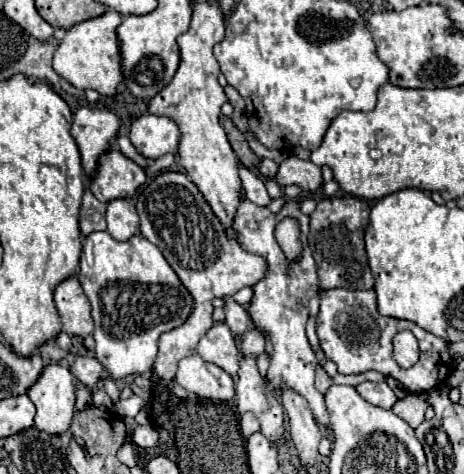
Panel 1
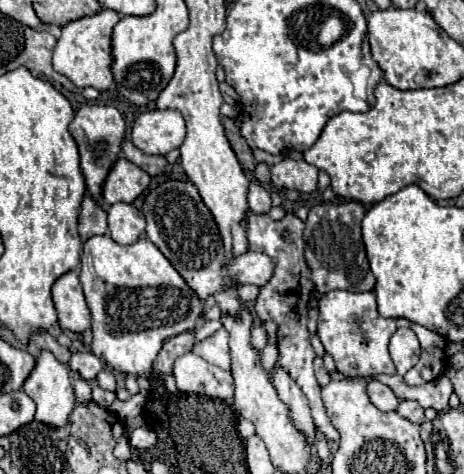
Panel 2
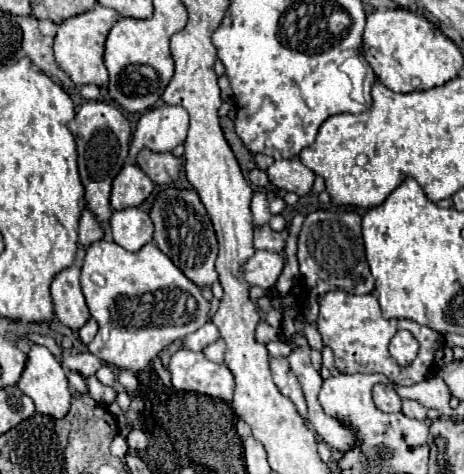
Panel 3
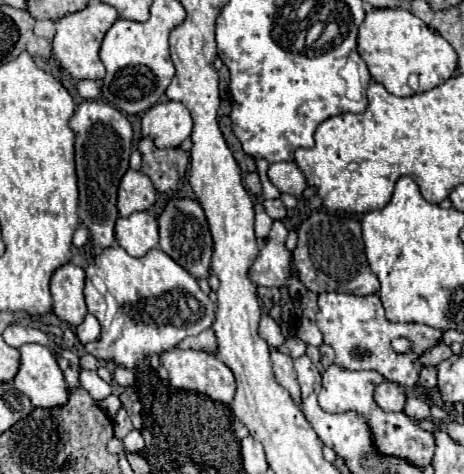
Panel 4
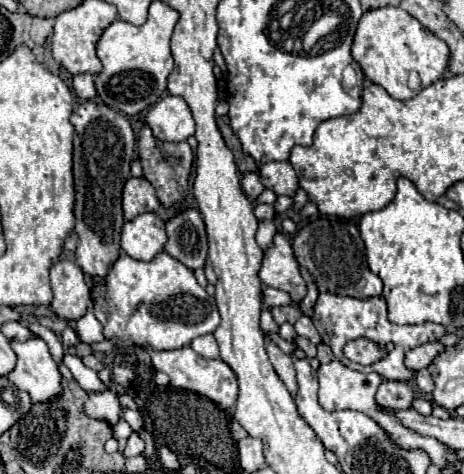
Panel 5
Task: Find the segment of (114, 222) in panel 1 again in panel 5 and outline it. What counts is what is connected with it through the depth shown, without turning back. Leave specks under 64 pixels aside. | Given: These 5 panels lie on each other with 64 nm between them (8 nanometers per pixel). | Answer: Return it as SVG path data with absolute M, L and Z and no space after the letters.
M140 214L122 228L120 246L124 246L124 252L134 260L154 260L156 254L164 252L166 242L164 220L156 214Z

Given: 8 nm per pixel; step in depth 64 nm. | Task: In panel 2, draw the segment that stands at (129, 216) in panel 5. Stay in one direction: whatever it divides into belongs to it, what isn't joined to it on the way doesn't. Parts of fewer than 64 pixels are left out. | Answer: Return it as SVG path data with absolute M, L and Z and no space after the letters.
M120 158L106 178L102 198L106 204L118 204L118 202L132 204L148 186L150 176L136 164L128 162L126 158Z

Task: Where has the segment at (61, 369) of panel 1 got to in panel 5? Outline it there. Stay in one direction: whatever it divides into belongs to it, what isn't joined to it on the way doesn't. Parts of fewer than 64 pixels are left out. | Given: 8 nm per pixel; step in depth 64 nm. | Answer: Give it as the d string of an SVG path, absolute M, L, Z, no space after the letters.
M36 336L24 342L12 338L10 344L18 356L18 362L8 374L8 380L14 382L16 388L28 392L32 402L46 402L60 394L62 376L46 342Z

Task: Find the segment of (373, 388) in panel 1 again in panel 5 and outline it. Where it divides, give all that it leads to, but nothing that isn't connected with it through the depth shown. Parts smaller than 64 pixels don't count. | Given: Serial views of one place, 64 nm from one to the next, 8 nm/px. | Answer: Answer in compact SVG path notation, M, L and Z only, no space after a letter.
M382 380L378 392L376 392L376 402L382 408L410 408L414 402L414 390L410 388L408 382L392 382L392 380Z

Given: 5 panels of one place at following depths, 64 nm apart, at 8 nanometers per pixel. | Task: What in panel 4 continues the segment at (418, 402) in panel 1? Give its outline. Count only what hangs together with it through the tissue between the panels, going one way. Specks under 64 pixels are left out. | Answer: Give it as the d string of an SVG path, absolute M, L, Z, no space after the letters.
M410 396L406 400L404 414L410 416L410 418L428 418L430 416L430 406L428 406L428 402L424 402L424 400L416 398L416 396Z

